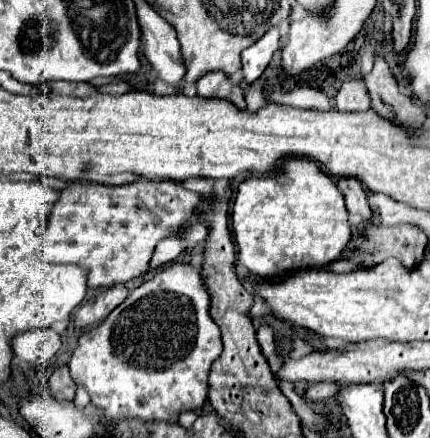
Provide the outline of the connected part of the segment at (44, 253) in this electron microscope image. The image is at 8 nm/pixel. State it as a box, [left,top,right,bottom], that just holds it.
[36,178,200,288]

